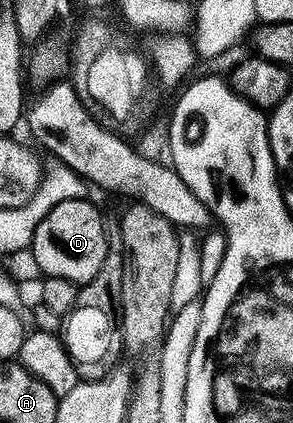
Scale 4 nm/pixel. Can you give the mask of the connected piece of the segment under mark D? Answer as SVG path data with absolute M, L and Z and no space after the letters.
M90 200L59 202L38 224L31 249L45 276L62 276L80 286L99 274L99 266L103 266L103 258L109 253L109 237L100 210Z

